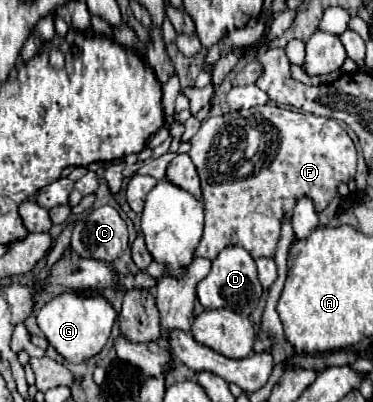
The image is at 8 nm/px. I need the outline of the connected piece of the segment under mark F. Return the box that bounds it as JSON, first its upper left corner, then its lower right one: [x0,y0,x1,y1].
[188,105,356,259]

